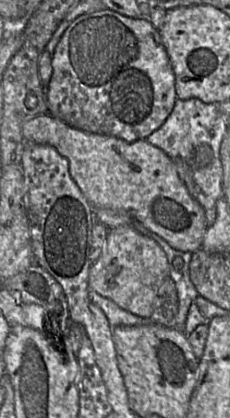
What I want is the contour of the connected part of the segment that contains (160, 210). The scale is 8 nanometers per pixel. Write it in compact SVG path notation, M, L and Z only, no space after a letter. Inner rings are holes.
M50 114L37 115L25 121L21 133L25 143L50 145L68 160L72 179L94 208L126 212L148 230L163 238L175 250L193 253L201 249L208 228L204 209L190 195L178 175L175 164L161 149L146 140L129 143L114 136L84 132Z

